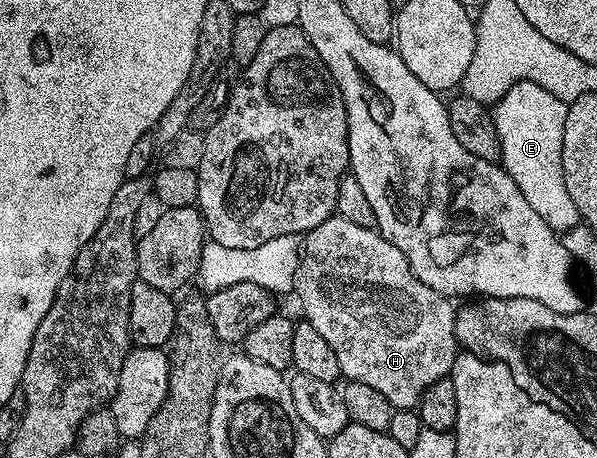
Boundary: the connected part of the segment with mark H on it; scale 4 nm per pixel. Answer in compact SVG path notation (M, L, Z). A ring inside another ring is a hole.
M334 216L323 220L323 224L319 224L319 228L304 235L301 263L297 269L295 283L296 294L298 300L301 301L301 310L305 313L302 314L304 321L309 322L311 328L316 328L325 337L327 344L331 344L336 358L339 359L342 375L350 382L362 382L369 385L370 388L375 388L382 396L387 396L387 400L396 409L414 409L420 402L423 392L427 392L427 388L431 388L431 384L435 384L435 380L443 380L452 375L453 365L459 353L457 333L455 332L457 310L454 303L444 294L435 292L435 288L427 288L427 284L423 284L423 280L419 280L419 276L415 276L415 272L411 272L411 264L407 264L407 256L403 256L403 252L399 252L399 248L395 248L395 244L388 242L376 229L368 230L367 227L360 226L359 223L352 222L349 218Z

